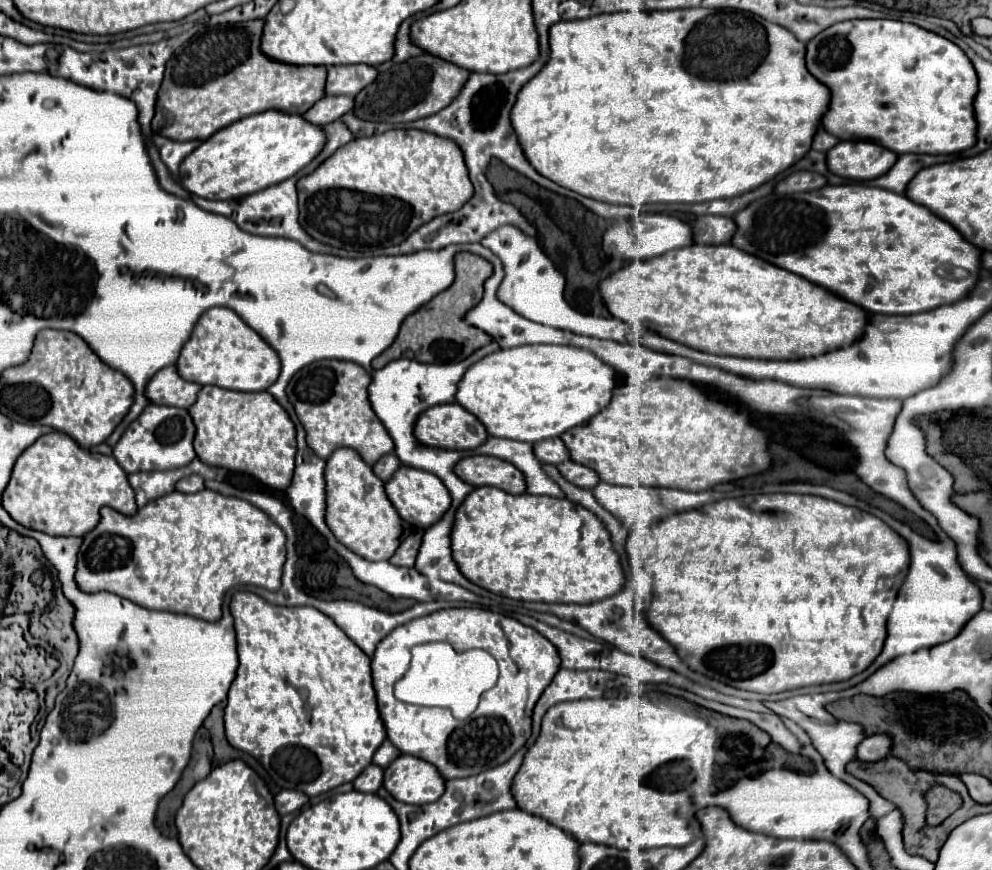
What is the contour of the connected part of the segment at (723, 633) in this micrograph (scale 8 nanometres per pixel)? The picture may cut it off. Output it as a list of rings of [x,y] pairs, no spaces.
[[[756,494],[736,500],[720,500],[698,510],[688,510],[686,514],[674,514],[674,518],[666,518],[666,522],[658,522],[658,526],[646,528],[644,538],[648,548],[644,570],[652,576],[650,600],[644,610],[648,624],[658,628],[658,634],[662,634],[674,646],[674,650],[678,650],[678,656],[690,670],[714,678],[722,684],[762,694],[776,694],[812,684],[842,682],[866,670],[882,652],[890,604],[896,598],[910,564],[906,542],[880,518],[828,498],[802,494]]]

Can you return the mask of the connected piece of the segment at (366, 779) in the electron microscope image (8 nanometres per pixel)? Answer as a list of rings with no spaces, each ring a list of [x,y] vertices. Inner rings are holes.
[[[370,764],[352,784],[354,784],[354,790],[372,794],[382,786],[382,778],[384,778],[384,770],[380,766],[376,766],[376,764]]]

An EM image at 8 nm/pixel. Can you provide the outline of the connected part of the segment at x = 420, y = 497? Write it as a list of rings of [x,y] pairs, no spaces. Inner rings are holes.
[[[400,466],[398,472],[390,480],[384,482],[384,490],[386,490],[388,500],[400,514],[400,518],[416,528],[428,528],[432,524],[436,524],[442,518],[442,514],[450,508],[450,494],[448,494],[446,486],[442,484],[442,480],[434,474],[418,470],[418,468]]]

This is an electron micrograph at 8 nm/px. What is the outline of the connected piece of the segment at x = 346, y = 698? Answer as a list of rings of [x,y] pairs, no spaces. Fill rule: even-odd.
[[[236,592],[232,596],[232,602],[230,602],[230,612],[232,612],[232,618],[234,618],[234,628],[236,628],[238,662],[240,664],[238,664],[238,670],[236,670],[236,678],[230,686],[228,704],[226,704],[226,710],[224,710],[224,724],[226,724],[228,742],[234,748],[252,754],[280,788],[300,790],[306,796],[318,796],[318,794],[324,794],[324,792],[328,792],[328,790],[332,790],[332,788],[336,788],[344,782],[352,782],[372,762],[374,752],[386,740],[386,728],[380,720],[378,706],[376,706],[376,692],[372,688],[370,658],[332,622],[332,618],[328,618],[326,614],[322,614],[320,610],[316,610],[312,606],[292,606],[292,608],[274,606],[274,604],[266,602],[264,598],[252,594],[252,592]]]

